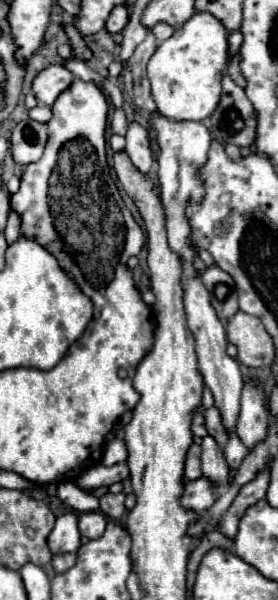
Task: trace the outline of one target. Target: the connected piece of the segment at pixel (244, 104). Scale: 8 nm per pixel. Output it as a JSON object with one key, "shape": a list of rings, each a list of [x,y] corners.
{"shape":[[[228,75],[222,77],[222,101],[218,103],[216,111],[210,115],[210,131],[212,137],[220,143],[232,143],[236,147],[250,147],[256,143],[256,109],[250,105],[250,99],[246,97],[244,89],[238,87]]]}

